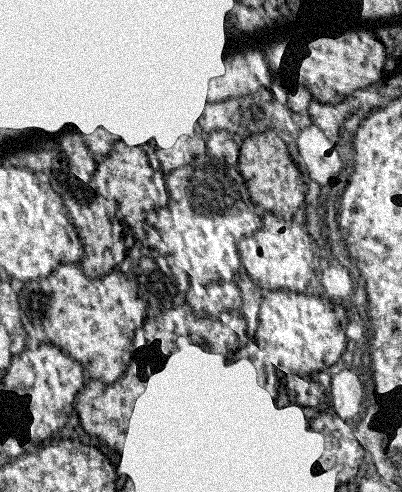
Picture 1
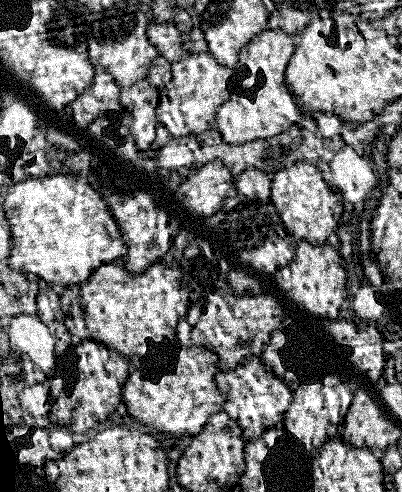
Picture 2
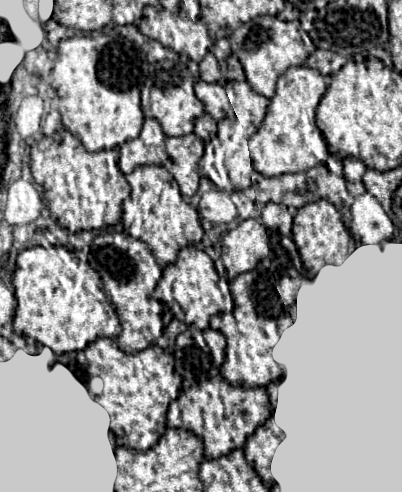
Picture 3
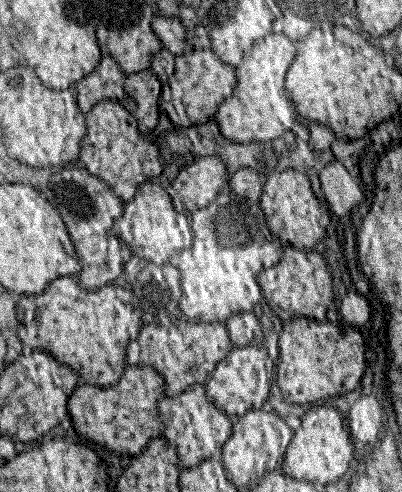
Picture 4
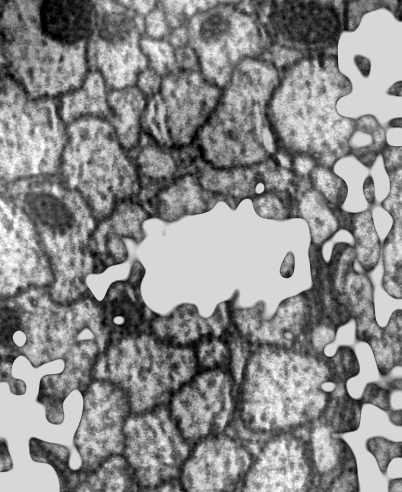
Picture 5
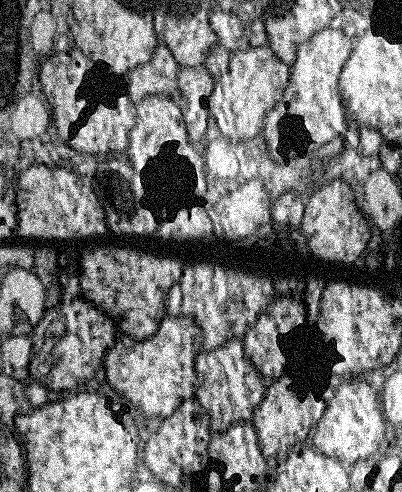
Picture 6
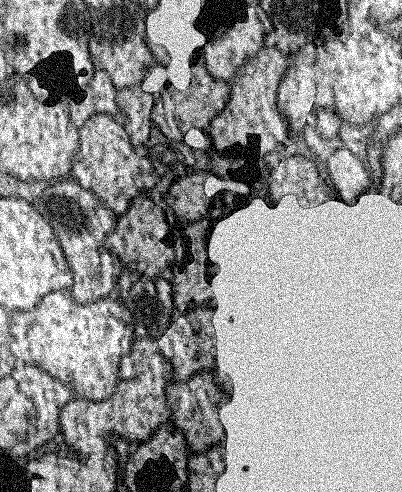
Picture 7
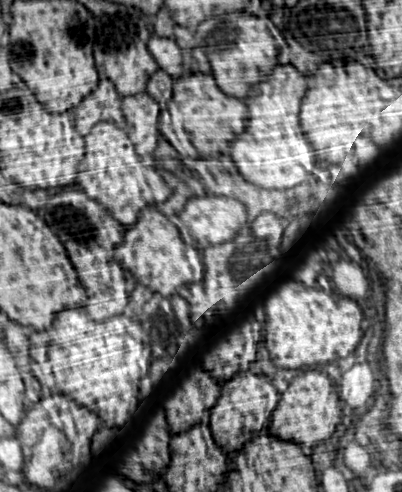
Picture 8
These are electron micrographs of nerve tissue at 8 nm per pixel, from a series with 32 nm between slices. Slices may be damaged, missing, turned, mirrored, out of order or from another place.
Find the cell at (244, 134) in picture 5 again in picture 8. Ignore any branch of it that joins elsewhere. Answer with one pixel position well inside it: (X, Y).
(279, 155)

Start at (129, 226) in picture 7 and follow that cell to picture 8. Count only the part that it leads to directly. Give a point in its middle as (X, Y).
(160, 257)

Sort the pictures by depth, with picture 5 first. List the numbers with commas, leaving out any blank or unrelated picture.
5, 3, 1, 6, 2, 4, 7, 8

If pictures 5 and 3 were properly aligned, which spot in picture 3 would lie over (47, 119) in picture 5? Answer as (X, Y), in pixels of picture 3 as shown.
(106, 170)

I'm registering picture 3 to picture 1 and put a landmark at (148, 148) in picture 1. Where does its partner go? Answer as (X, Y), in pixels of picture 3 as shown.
(214, 253)

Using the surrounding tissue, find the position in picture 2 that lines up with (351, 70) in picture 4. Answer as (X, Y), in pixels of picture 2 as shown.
(354, 55)

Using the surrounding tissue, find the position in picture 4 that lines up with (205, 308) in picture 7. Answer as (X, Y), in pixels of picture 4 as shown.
(197, 322)

